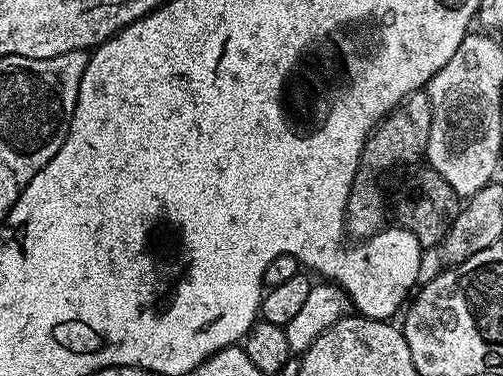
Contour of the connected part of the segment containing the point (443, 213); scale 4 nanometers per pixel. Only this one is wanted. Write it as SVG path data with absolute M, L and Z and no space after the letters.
M421 153L413 159L391 163L390 167L381 169L382 227L401 226L403 230L412 231L422 247L436 248L444 240L449 226L456 220L460 209L460 197L452 185L434 170L418 170L425 162L426 154Z

